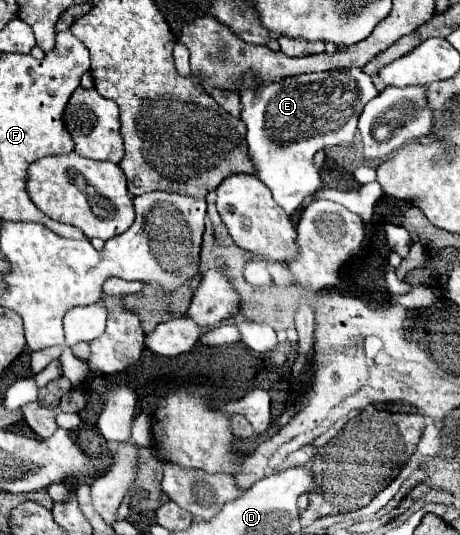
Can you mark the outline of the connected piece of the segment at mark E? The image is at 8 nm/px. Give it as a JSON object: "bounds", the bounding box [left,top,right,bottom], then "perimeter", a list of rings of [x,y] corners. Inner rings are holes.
{"bounds":[241,68,379,214],"perimeter":[[[345,68],[345,70],[331,70],[331,72],[311,72],[311,74],[299,74],[291,78],[273,80],[265,86],[259,84],[259,74],[253,70],[247,70],[241,74],[241,120],[247,126],[247,144],[249,144],[249,156],[257,166],[259,180],[273,192],[275,202],[287,212],[293,214],[301,202],[313,194],[321,186],[319,172],[313,168],[313,156],[321,148],[337,146],[337,144],[349,144],[357,130],[359,114],[363,112],[365,104],[379,94],[379,90],[373,86],[371,76],[363,74],[359,68]]]}

